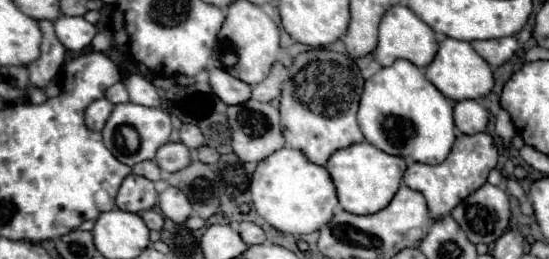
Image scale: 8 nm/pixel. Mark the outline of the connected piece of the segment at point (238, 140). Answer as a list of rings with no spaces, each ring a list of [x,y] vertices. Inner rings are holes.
[[[249,99],[241,105],[229,105],[227,121],[231,127],[231,149],[243,163],[259,163],[261,159],[285,147],[285,139],[281,135],[281,125],[279,125],[279,109],[273,107],[271,103]]]

